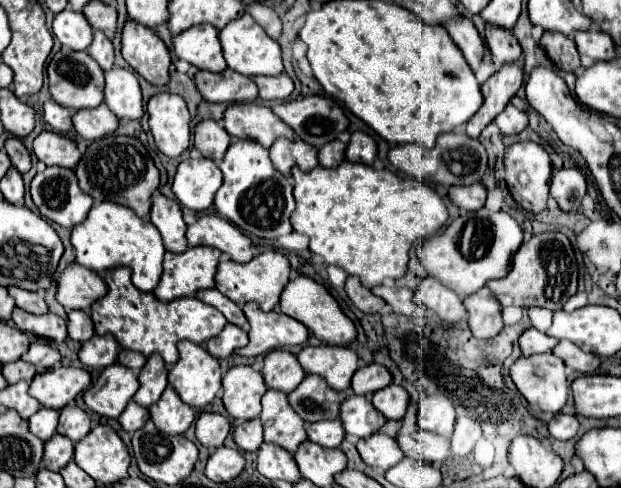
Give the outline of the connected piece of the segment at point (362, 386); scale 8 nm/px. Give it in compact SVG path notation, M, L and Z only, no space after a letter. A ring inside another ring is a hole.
M374 362L374 364L368 364L360 370L356 370L356 374L352 378L352 392L370 396L380 388L386 388L390 382L392 382L392 376L386 370L386 366Z

